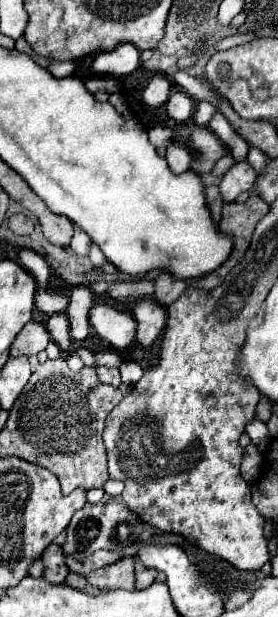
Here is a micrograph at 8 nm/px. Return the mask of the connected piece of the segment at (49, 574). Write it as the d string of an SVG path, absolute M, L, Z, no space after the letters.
M50 544L44 554L42 554L42 564L44 564L44 578L52 584L64 584L68 576L68 566L64 562L64 552L60 544Z

